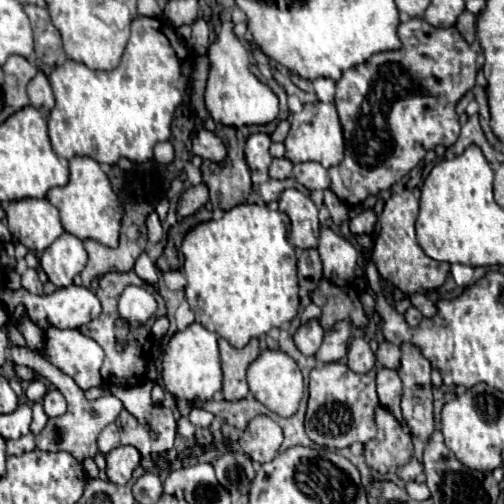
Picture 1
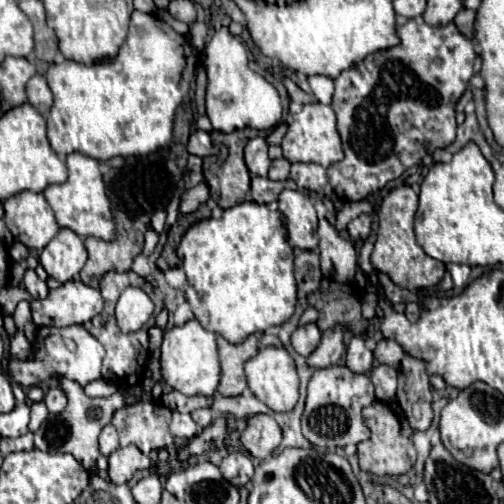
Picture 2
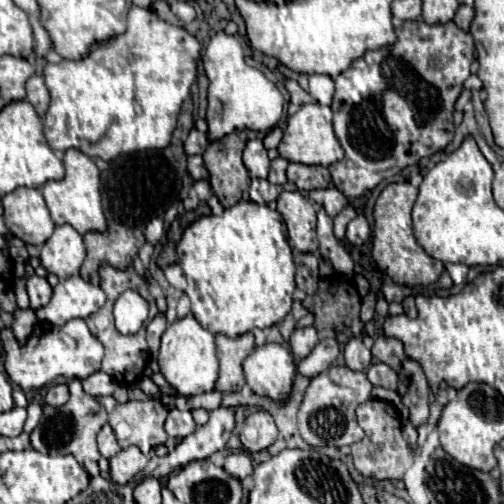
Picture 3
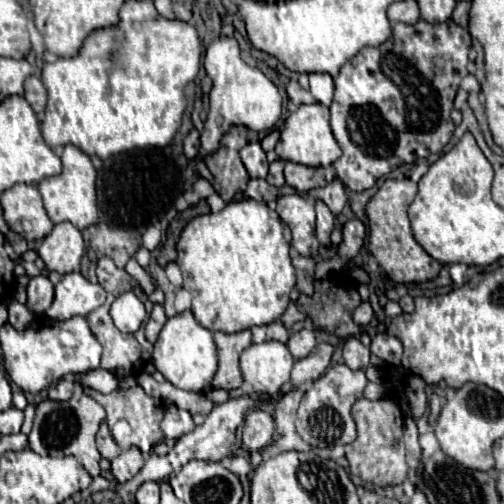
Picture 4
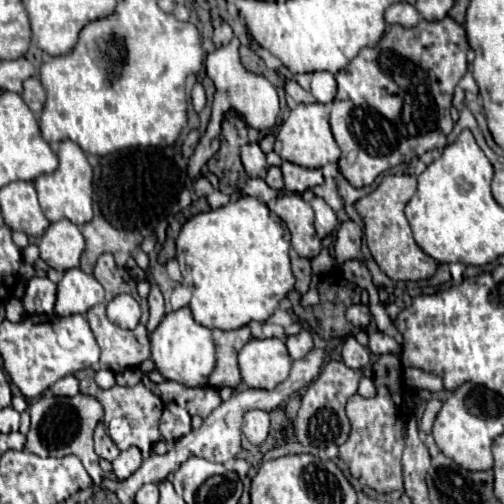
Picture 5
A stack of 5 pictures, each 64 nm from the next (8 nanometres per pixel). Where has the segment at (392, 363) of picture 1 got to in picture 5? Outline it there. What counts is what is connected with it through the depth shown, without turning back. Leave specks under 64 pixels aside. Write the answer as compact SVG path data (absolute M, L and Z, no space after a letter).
M378 330L370 332L368 338L370 338L368 348L370 348L370 352L372 352L374 356L382 356L382 354L388 354L388 352L400 352L398 342L396 342L394 338L390 338L390 336L378 332Z

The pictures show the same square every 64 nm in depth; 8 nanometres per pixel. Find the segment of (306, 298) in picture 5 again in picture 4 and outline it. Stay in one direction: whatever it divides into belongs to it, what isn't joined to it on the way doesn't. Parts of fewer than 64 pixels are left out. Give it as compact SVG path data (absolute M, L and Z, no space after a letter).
M356 218L348 220L342 226L342 242L338 244L335 255L331 259L316 264L315 280L325 279L330 272L344 268L360 252L362 244L364 244L364 236L366 236L364 224Z

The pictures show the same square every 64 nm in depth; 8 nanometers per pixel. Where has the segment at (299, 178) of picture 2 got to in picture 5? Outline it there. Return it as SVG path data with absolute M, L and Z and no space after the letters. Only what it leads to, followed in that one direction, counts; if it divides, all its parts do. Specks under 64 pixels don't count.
M284 162L284 164L280 166L280 170L282 170L282 174L284 174L284 188L286 188L288 192L302 194L304 190L314 188L314 186L318 186L318 184L324 182L320 170L302 168L302 166L292 164L292 162Z

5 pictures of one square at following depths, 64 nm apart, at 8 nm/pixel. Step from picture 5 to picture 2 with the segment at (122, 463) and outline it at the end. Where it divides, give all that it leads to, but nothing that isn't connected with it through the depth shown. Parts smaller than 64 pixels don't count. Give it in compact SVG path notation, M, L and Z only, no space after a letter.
M136 446L118 448L112 456L108 456L108 474L114 484L126 484L136 470L150 468L150 458L144 456Z

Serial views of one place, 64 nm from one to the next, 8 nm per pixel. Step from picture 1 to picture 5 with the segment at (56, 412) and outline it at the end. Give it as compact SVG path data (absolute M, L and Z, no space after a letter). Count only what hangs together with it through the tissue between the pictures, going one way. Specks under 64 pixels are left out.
M64 376L50 390L54 396L76 396L80 392L78 384L80 384L80 380L76 376Z

